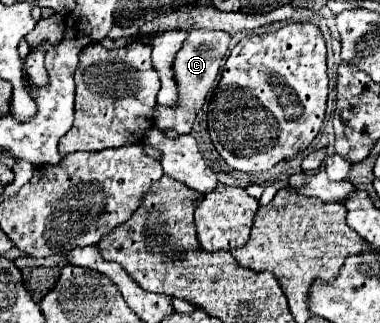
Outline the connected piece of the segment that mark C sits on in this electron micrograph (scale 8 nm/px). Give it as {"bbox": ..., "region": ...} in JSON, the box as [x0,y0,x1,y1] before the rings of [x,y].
{"bbox":[154,29,232,135],"region":[[[196,29],[196,31],[188,33],[188,37],[182,43],[180,51],[176,53],[176,59],[174,59],[174,65],[172,65],[174,81],[176,81],[176,87],[178,87],[178,103],[174,107],[164,107],[164,105],[156,103],[156,107],[154,107],[154,125],[158,129],[162,129],[162,131],[174,129],[180,135],[190,133],[194,117],[200,111],[208,91],[212,89],[212,85],[214,85],[214,81],[218,77],[218,71],[220,71],[224,55],[228,51],[230,39],[232,37],[228,33],[224,33],[224,31]]]}

